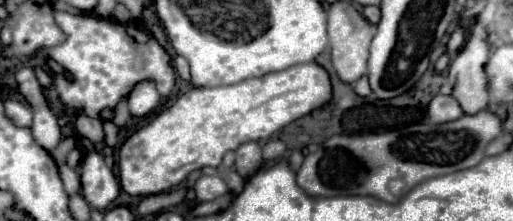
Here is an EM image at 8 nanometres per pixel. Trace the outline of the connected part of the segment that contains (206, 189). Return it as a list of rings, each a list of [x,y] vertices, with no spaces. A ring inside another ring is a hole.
[[[204,175],[204,177],[200,177],[200,179],[196,181],[194,191],[196,191],[198,201],[214,201],[214,199],[226,195],[226,193],[228,193],[228,187],[226,187],[226,183],[222,181],[222,177],[218,177],[218,175],[216,175],[216,177]]]

